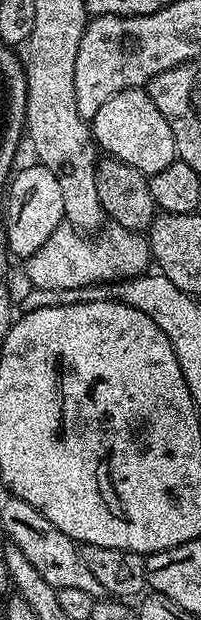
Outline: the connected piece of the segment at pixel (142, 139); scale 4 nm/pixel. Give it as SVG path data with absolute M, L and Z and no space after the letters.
M143 88L127 89L114 95L114 99L106 99L98 115L91 117L90 128L97 146L109 158L116 158L147 175L162 171L162 167L170 167L170 163L177 160L170 123L162 111L154 107L150 95Z

